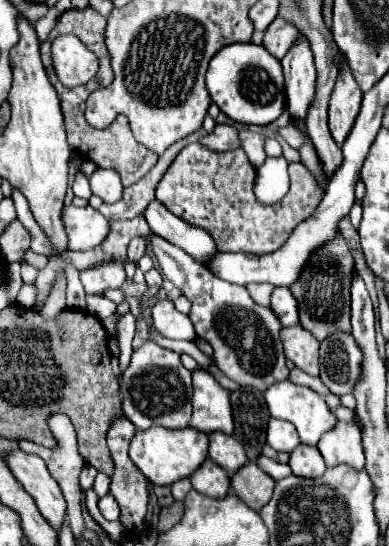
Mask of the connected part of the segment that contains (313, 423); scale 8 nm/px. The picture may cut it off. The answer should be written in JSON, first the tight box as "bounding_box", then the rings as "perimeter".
{"bounding_box":[265,381,337,445],"perimeter":[[[281,381],[281,383],[275,383],[271,385],[267,391],[265,391],[265,401],[267,401],[267,407],[269,407],[269,413],[271,417],[275,419],[285,419],[285,421],[291,421],[301,437],[301,443],[305,445],[317,445],[321,435],[327,431],[327,429],[333,429],[335,423],[337,423],[337,417],[335,413],[327,407],[325,399],[307,389],[307,387],[301,387],[301,385],[295,385],[291,381]]]}

